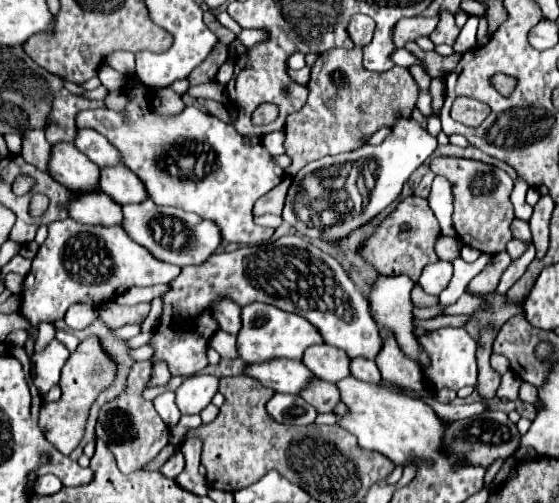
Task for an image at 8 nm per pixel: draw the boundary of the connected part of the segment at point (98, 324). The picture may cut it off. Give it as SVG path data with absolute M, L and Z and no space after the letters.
M101 318L93 320L87 328L77 330L77 332L73 332L73 334L75 334L79 340L87 338L89 334L97 334L97 336L101 338L103 348L105 348L107 354L115 360L118 367L115 384L113 384L109 390L105 390L101 396L98 396L93 406L91 406L91 410L89 411L89 424L87 424L87 434L85 434L85 438L81 440L81 444L79 444L79 446L73 450L73 454L71 454L71 458L77 460L77 458L83 454L83 446L95 436L95 427L100 409L107 404L111 398L117 398L119 394L123 394L126 387L128 372L135 362L130 357L130 348L127 346L126 340L115 337L113 335L113 330L111 330Z

